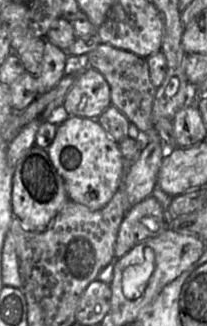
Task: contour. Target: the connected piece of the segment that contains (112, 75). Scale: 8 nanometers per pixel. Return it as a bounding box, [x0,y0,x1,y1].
[87,43,163,149]

